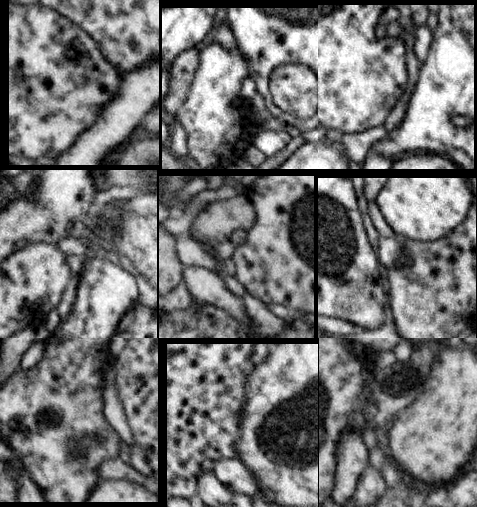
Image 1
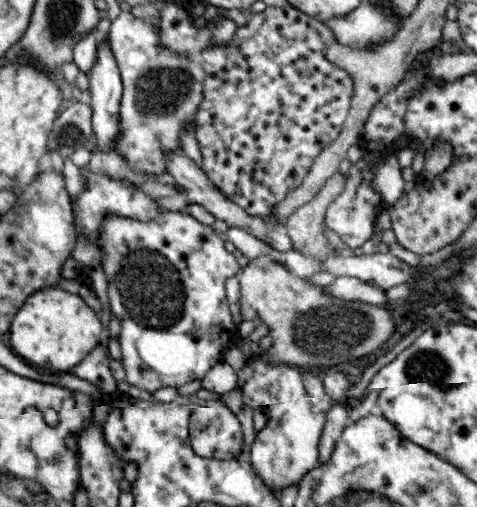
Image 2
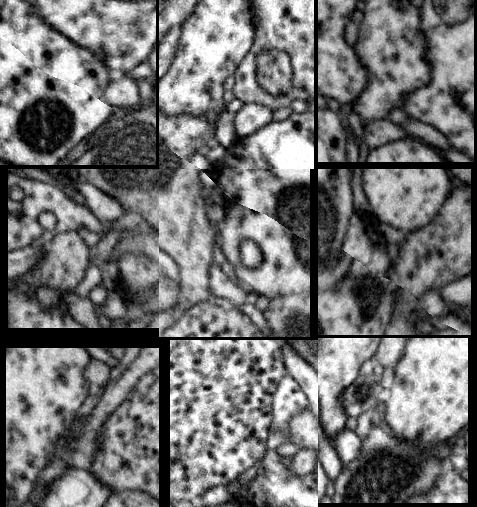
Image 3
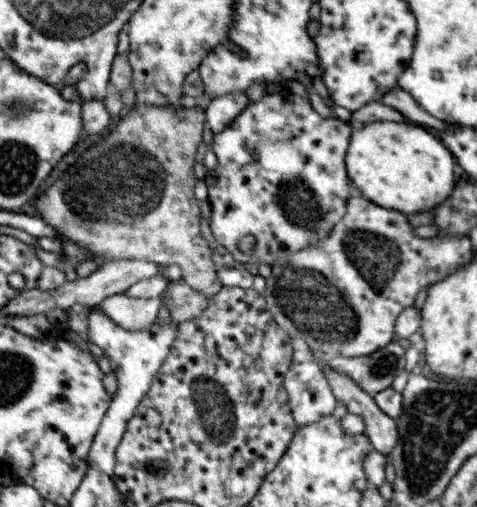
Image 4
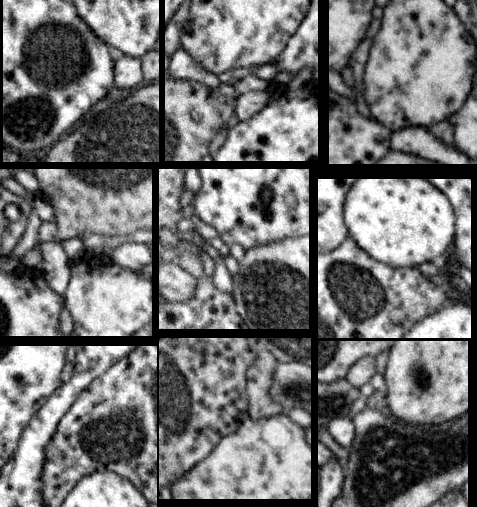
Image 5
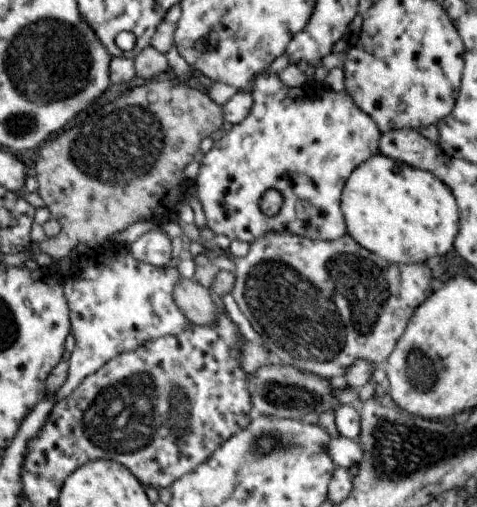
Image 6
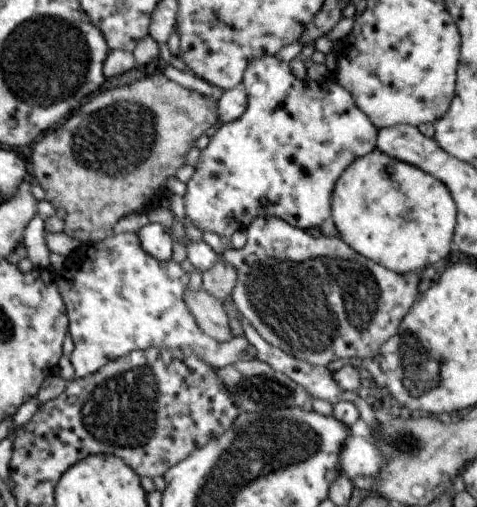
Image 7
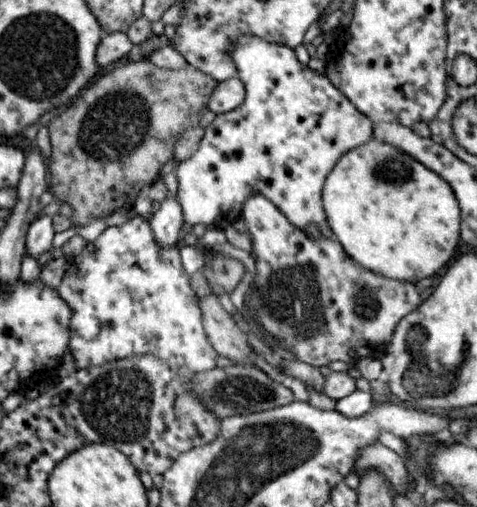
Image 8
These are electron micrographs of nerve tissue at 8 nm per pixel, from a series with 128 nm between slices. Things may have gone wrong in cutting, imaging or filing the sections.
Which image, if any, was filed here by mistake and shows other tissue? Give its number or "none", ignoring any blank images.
none

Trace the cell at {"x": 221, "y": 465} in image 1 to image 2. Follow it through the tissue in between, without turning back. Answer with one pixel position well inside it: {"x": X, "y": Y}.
{"x": 175, "y": 33}

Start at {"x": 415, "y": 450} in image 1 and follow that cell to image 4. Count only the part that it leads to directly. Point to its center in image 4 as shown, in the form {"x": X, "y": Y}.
{"x": 473, "y": 320}

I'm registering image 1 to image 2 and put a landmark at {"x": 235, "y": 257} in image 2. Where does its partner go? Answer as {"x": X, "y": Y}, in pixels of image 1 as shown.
{"x": 229, "y": 257}

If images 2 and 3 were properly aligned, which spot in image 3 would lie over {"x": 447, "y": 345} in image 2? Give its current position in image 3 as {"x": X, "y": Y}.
{"x": 33, "y": 148}

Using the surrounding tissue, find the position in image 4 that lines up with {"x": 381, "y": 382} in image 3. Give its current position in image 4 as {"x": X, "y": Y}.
{"x": 416, "y": 342}

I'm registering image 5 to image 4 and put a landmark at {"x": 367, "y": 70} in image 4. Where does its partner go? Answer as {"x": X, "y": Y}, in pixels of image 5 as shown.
{"x": 416, "y": 98}

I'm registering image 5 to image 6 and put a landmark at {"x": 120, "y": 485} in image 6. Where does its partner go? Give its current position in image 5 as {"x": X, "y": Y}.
{"x": 118, "y": 493}

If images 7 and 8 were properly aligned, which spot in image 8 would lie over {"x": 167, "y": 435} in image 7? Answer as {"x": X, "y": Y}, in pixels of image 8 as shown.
{"x": 172, "y": 443}

